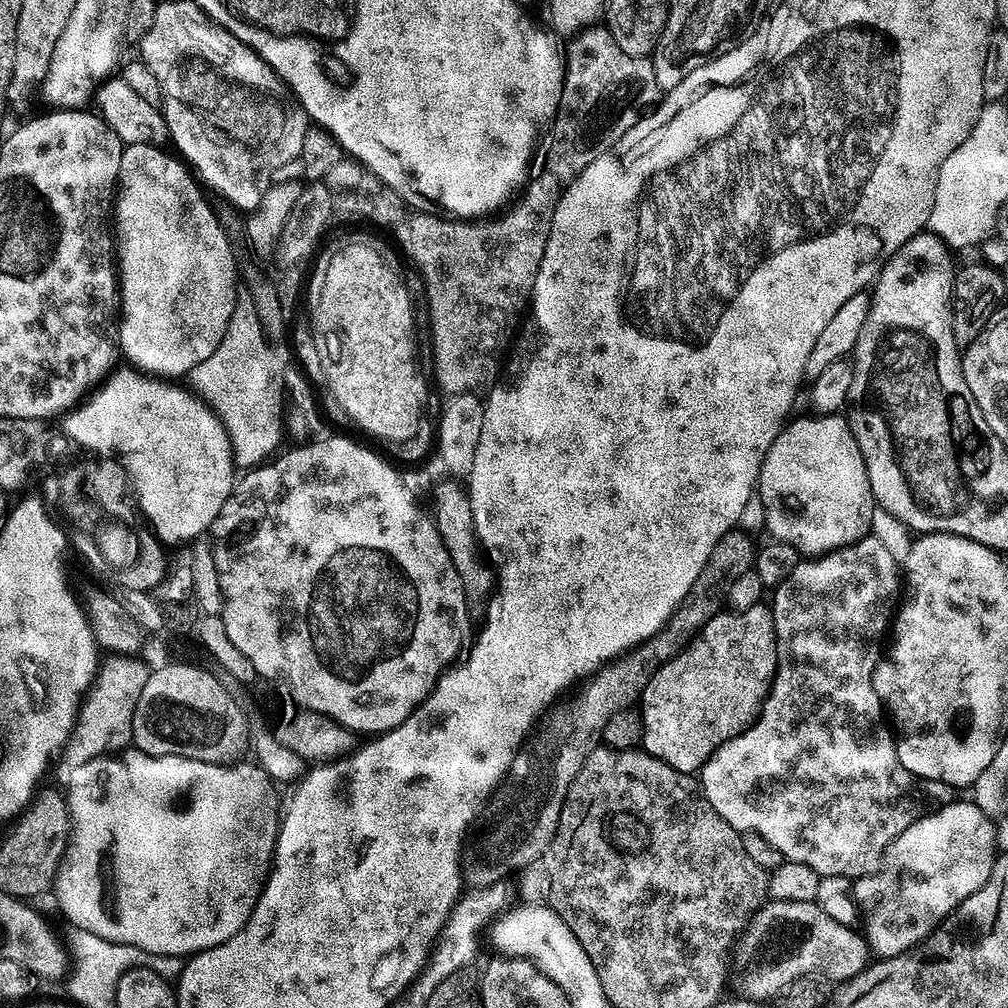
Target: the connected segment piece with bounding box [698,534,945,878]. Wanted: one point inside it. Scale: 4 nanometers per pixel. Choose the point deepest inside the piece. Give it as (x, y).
(817, 774)

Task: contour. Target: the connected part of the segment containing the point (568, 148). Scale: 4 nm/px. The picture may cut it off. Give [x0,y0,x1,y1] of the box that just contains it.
[547,27,661,182]

